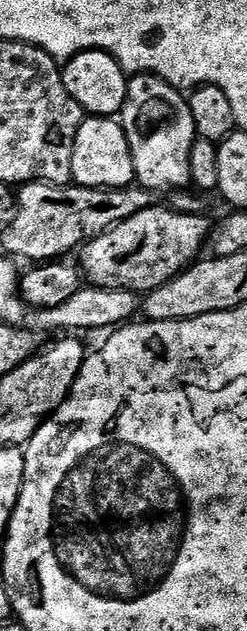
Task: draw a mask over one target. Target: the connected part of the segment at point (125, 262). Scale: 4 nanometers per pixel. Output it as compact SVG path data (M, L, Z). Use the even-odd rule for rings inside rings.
M164 204L150 205L88 239L79 251L78 265L93 286L137 292L157 290L201 257L200 249L205 249L213 228L213 223L206 219L204 214L178 212Z

